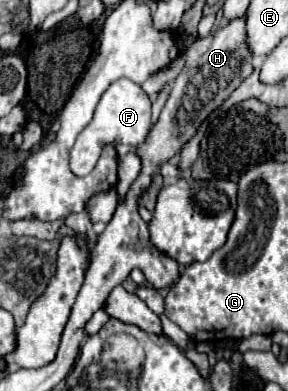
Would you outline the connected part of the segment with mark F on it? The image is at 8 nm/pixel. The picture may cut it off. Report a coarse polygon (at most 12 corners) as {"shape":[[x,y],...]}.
{"shape":[[130,79],[114,81],[70,155],[88,175],[104,145],[142,143],[150,99]]}

